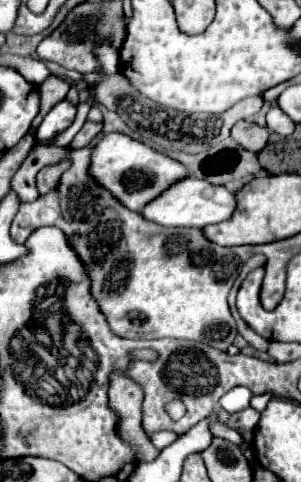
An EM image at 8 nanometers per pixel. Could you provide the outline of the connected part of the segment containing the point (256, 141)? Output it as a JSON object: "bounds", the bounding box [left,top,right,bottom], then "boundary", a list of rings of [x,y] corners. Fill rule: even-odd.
{"bounds":[231,121,269,151],"boundary":[[[241,121],[241,123],[235,123],[235,127],[231,129],[231,137],[247,151],[261,151],[267,143],[269,131],[255,123]]]}

